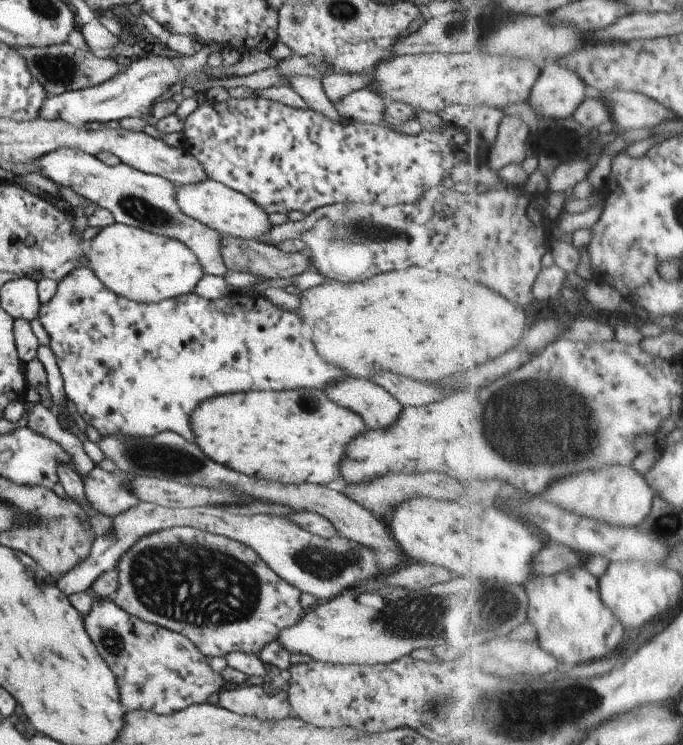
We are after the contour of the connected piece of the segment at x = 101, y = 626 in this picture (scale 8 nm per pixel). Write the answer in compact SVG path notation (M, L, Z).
M110 599L93 601L89 612L82 616L82 623L99 656L115 676L121 704L129 710L173 714L187 706L205 703L211 694L230 685L219 672L209 668L209 658L185 635L131 616Z

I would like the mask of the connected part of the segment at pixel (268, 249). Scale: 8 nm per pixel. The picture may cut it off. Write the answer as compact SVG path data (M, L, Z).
M231 235L222 236L222 257L225 266L230 271L251 273L268 278L289 278L297 276L305 270L311 270L312 260L307 250L296 253L282 252L277 247L259 242L255 239L238 239Z

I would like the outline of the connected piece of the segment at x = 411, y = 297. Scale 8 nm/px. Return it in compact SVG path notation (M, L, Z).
M416 266L376 274L362 281L345 281L342 283L341 281L331 280L299 292L300 301L294 311L309 333L315 352L327 364L333 364L333 366L341 368L342 372L347 374L347 376L367 378L369 380L377 372L393 372L393 374L399 374L399 376L405 376L405 378L413 378L413 380L441 380L445 376L461 372L461 368L469 368L469 366L477 368L483 363L489 364L492 360L507 354L509 350L513 350L522 342L523 334L526 334L528 328L530 328L529 324L527 324L527 309L520 305L515 306L502 293L497 294L491 288L487 288L488 282L479 281L477 284L465 284L465 282L455 282L455 280L459 280L459 278L450 278L449 276L445 278L445 276L437 274L437 272L427 272L422 267Z

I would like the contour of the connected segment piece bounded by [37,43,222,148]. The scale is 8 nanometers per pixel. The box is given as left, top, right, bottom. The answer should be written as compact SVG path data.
M216 43L202 45L202 47L192 55L173 55L173 56L155 56L148 55L146 58L130 59L130 64L126 69L108 81L79 89L76 91L65 91L58 95L46 96L43 106L38 111L37 119L61 119L73 126L81 126L86 122L111 122L111 120L121 120L129 116L136 116L147 120L148 124L158 131L161 141L170 147L179 147L184 141L183 131L179 132L161 132L157 129L157 119L150 115L150 105L155 98L165 94L173 84L182 84L183 86L201 84L207 82L211 77L215 78L207 70L205 59L210 52L220 50L222 47Z

